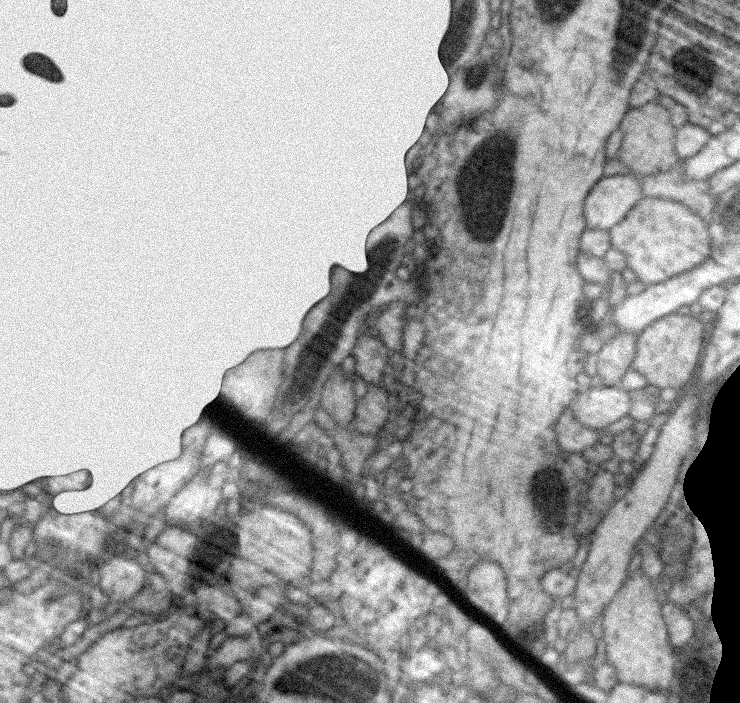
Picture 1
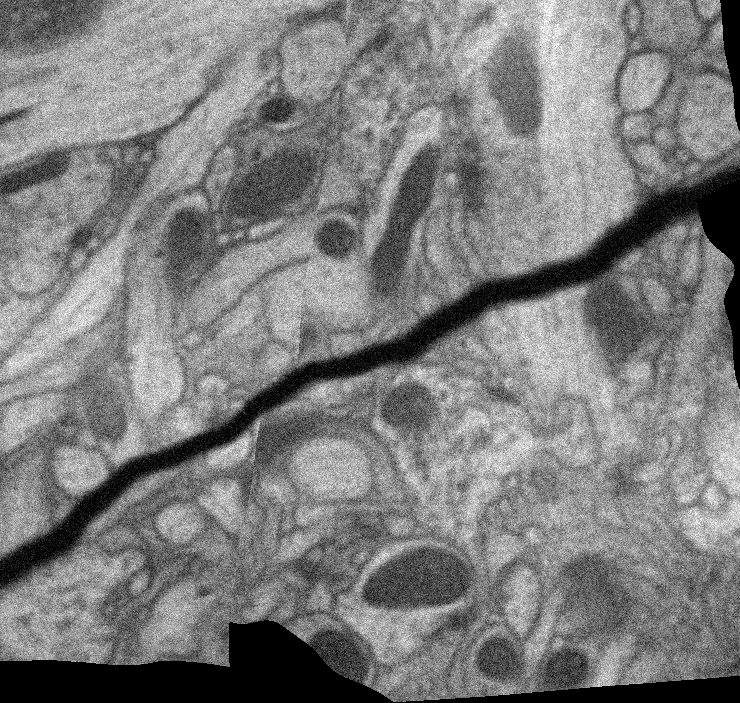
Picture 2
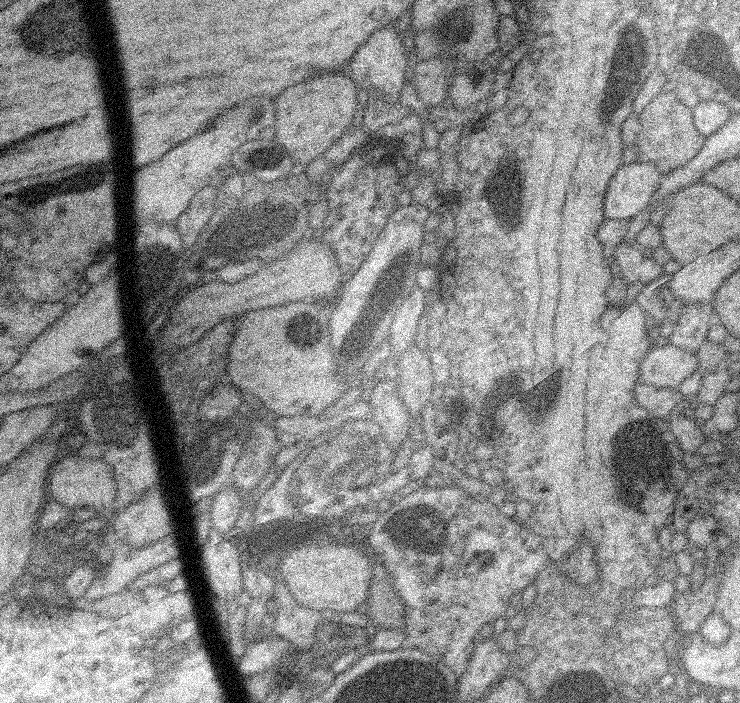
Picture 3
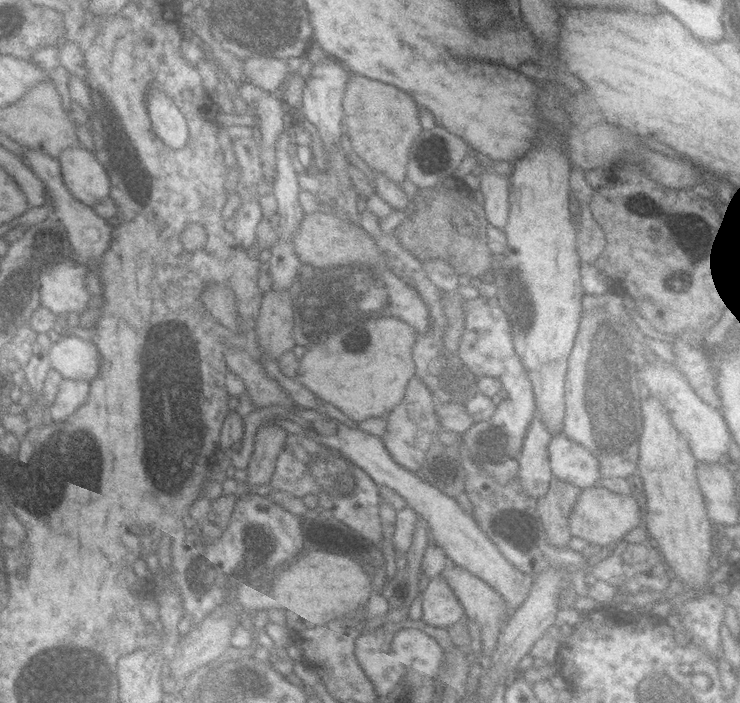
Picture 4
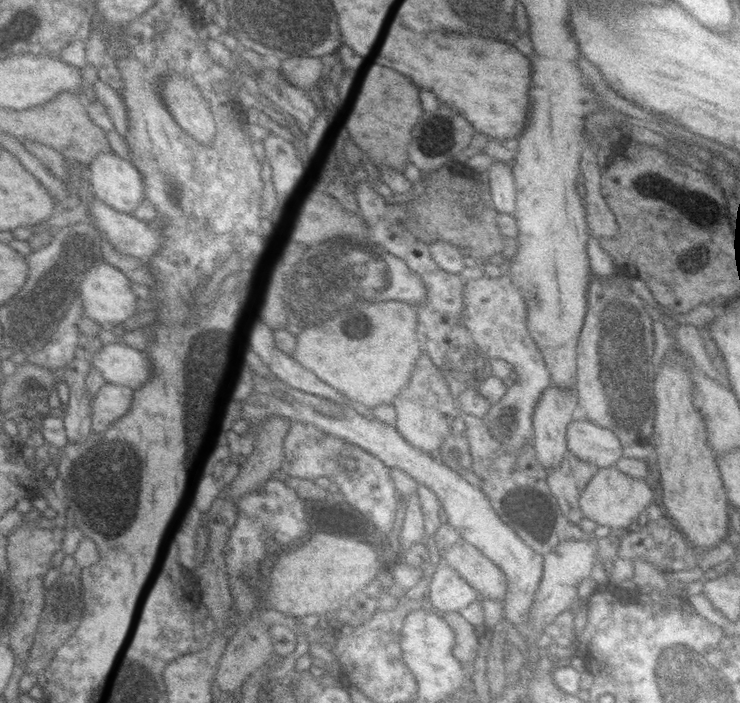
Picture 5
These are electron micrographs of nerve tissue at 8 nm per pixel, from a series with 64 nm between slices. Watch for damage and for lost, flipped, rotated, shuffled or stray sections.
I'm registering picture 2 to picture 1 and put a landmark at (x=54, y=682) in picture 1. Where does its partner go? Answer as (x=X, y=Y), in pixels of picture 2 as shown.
(x=130, y=632)

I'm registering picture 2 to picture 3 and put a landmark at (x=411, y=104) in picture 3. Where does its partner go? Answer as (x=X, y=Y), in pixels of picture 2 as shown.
(x=412, y=1)

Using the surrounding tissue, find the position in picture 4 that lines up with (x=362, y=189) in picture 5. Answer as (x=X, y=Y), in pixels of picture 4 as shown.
(x=365, y=209)

